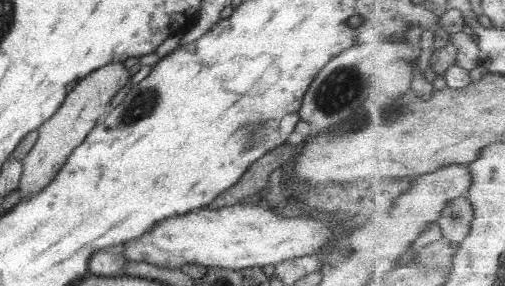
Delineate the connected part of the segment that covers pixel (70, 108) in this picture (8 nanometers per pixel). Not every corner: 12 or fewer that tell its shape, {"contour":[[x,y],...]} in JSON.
{"contour":[[104,64],[65,95],[20,159],[20,199],[38,194],[126,85]]}

